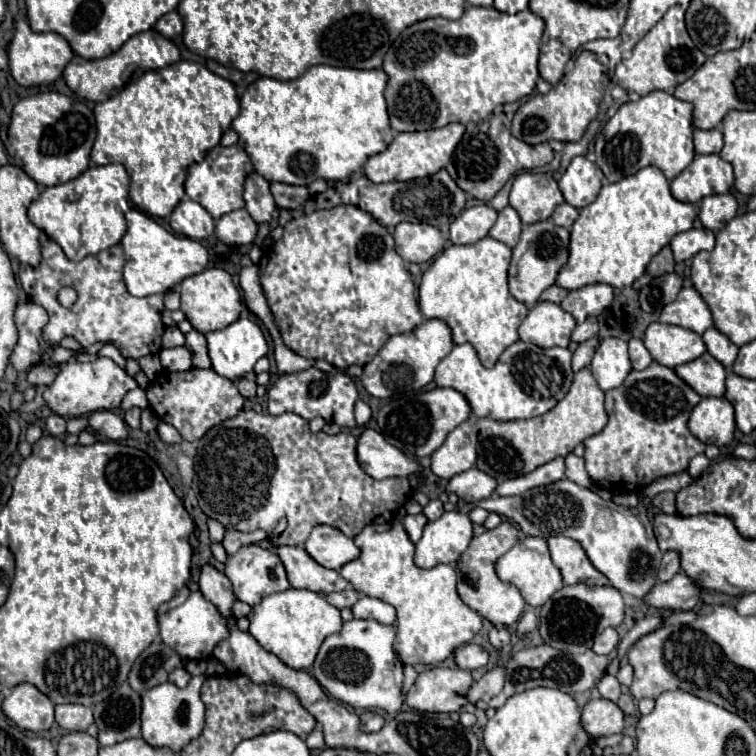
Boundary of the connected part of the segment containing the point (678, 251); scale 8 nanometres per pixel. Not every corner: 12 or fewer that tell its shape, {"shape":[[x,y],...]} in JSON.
{"shape":[[688,229],[672,243],[676,263],[712,251],[714,233]]}

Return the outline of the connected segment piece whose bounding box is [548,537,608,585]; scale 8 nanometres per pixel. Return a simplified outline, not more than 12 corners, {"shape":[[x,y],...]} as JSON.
{"shape":[[568,537],[548,539],[550,555],[566,585],[608,585]]}

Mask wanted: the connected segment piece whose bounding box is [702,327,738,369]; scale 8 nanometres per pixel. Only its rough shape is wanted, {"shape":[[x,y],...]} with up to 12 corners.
{"shape":[[710,327],[702,335],[708,353],[732,369],[738,347]]}

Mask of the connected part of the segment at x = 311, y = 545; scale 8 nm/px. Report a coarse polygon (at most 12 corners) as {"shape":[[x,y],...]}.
{"shape":[[330,525],[314,527],[304,547],[334,571],[358,559],[354,541]]}

